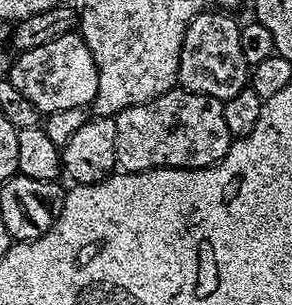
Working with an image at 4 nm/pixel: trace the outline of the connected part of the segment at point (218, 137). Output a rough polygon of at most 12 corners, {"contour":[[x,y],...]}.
{"contour":[[183,87],[115,116],[127,173],[228,157],[224,103]]}

